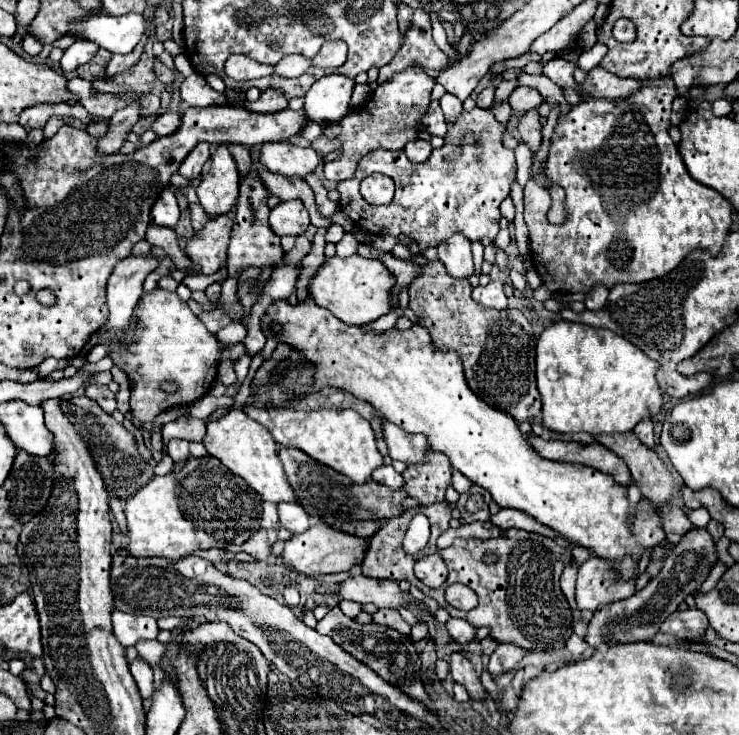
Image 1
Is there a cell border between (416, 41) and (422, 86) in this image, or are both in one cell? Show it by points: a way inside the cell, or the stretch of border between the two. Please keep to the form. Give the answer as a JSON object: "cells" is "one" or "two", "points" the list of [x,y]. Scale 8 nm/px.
{"cells":"two","points":[[379,85],[383,85],[385,81],[391,80],[395,73],[404,71],[412,66],[423,68],[426,72],[433,74]]}

